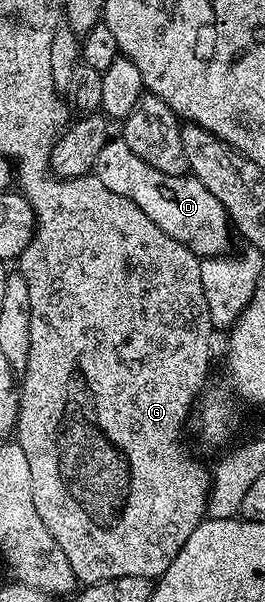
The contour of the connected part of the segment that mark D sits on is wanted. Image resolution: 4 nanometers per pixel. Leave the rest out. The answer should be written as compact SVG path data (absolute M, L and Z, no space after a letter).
M121 137L108 138L107 143L97 153L95 170L93 172L105 189L118 193L120 197L129 197L157 229L169 233L173 241L181 241L193 254L200 257L214 257L228 250L227 242L233 236L233 227L227 217L227 210L201 185L194 175L170 175L161 173L161 169L153 169Z

